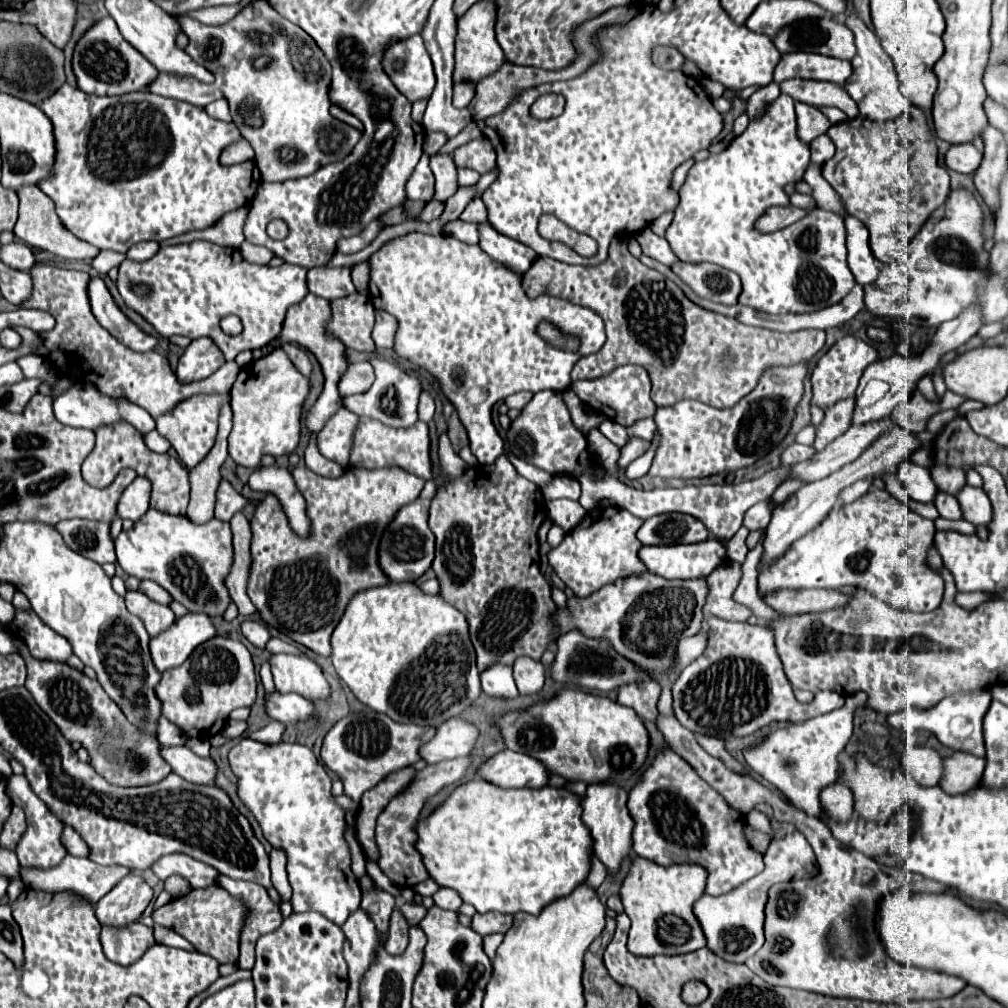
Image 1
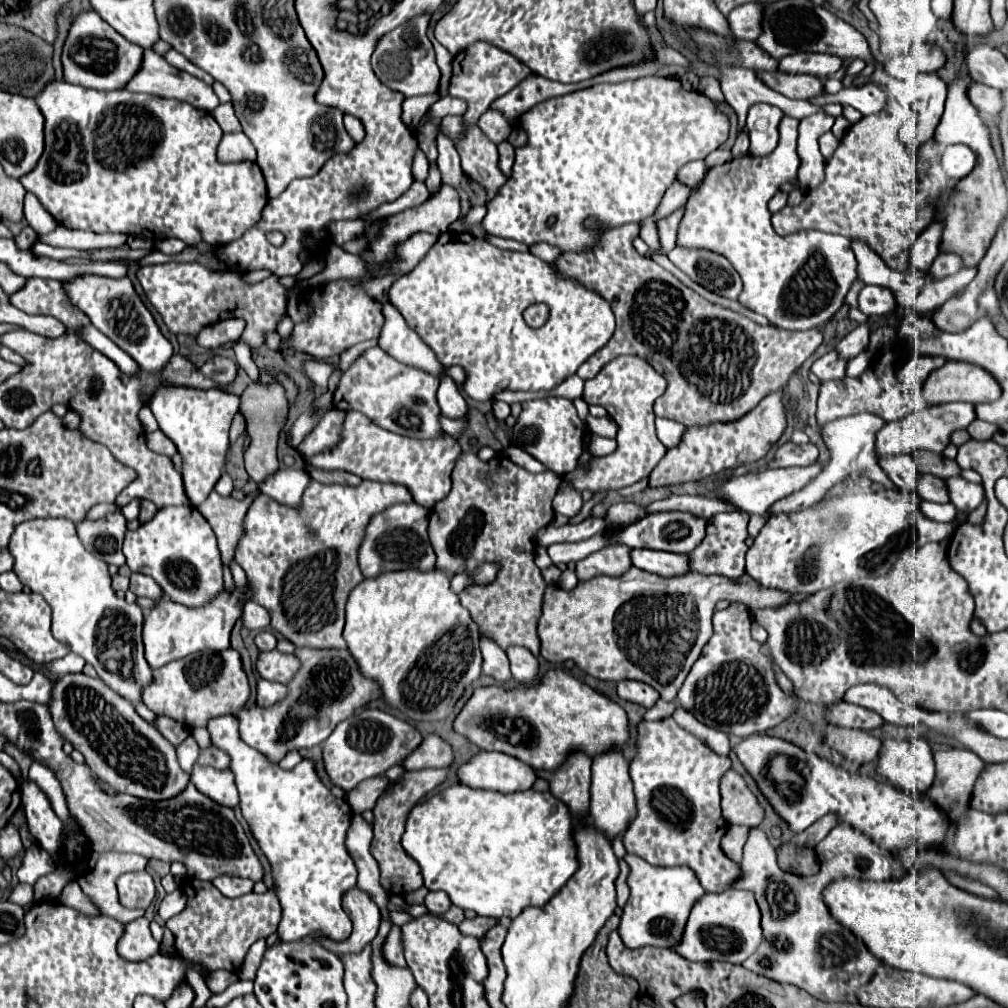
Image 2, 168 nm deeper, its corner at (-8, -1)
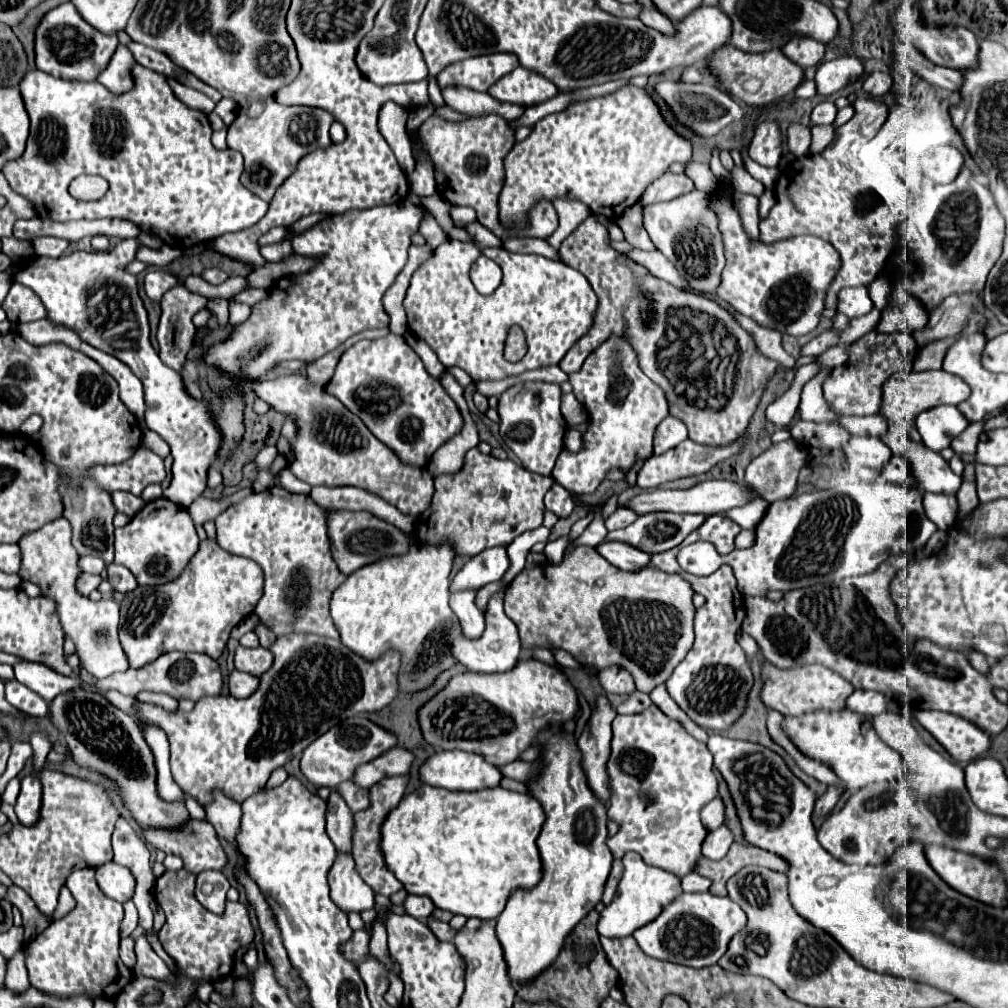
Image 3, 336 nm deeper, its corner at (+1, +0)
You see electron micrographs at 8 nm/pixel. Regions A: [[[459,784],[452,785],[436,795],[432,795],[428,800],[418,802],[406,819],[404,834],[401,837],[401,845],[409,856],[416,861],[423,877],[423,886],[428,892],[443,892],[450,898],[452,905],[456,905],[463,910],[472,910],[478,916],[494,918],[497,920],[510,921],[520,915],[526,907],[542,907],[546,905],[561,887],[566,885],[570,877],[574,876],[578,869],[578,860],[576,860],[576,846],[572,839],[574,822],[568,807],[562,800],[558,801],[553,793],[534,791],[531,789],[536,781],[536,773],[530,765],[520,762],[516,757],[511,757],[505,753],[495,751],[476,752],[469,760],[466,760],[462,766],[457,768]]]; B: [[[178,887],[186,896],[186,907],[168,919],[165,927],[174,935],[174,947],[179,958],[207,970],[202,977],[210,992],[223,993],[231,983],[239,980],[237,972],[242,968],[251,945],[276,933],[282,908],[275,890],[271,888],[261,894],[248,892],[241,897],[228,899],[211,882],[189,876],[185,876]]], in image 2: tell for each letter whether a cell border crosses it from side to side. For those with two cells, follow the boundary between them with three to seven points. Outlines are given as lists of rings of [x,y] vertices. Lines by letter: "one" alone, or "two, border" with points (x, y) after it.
A: two, border (459, 784), (505, 793), (526, 788), (530, 789)
B: two, border (207, 972), (225, 969), (236, 973)

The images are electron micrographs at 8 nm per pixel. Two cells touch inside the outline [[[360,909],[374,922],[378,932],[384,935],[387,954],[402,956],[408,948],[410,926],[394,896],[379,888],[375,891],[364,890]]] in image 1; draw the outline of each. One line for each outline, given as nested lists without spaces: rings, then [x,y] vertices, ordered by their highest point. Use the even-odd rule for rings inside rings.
[[[377,888],[375,891],[363,891],[360,909],[374,922],[378,932],[386,937],[388,923],[396,905],[394,896]]]
[[[396,905],[392,911],[387,927],[387,935],[384,938],[385,951],[392,956],[402,956],[406,952],[409,943],[408,921],[402,914],[400,906]]]

